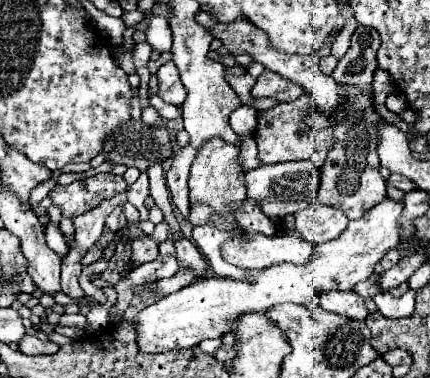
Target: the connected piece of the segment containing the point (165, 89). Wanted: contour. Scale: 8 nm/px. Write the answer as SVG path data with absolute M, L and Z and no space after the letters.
M172 60L158 68L158 96L176 106L180 106L186 98L186 90L180 82L178 68Z

